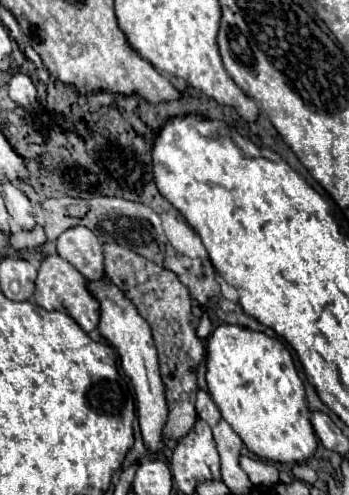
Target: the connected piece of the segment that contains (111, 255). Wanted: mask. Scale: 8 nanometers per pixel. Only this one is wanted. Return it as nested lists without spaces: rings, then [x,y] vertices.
[[[114,242],[104,244],[104,270],[106,276],[126,292],[126,296],[136,304],[142,318],[152,328],[154,344],[158,350],[160,360],[160,374],[166,386],[166,400],[168,400],[168,422],[164,426],[164,436],[178,440],[184,436],[196,422],[196,366],[204,358],[204,344],[196,336],[198,318],[192,318],[190,294],[188,288],[178,280],[178,276],[148,258],[124,248],[116,246]]]

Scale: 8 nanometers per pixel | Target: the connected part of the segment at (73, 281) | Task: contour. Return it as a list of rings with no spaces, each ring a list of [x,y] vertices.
[[[48,254],[40,264],[34,284],[36,284],[34,300],[42,308],[58,310],[58,312],[72,316],[86,332],[92,332],[98,326],[98,302],[90,296],[84,276],[68,260],[60,258],[58,254]]]

